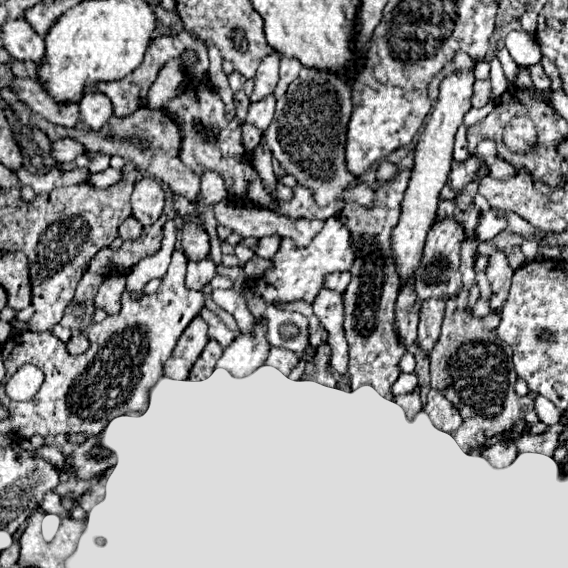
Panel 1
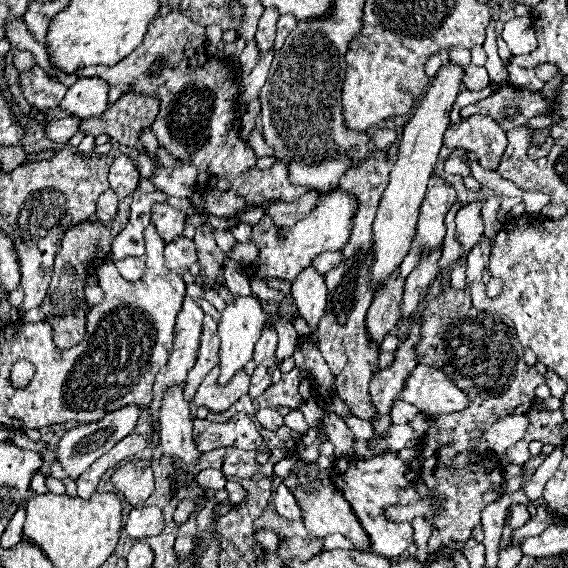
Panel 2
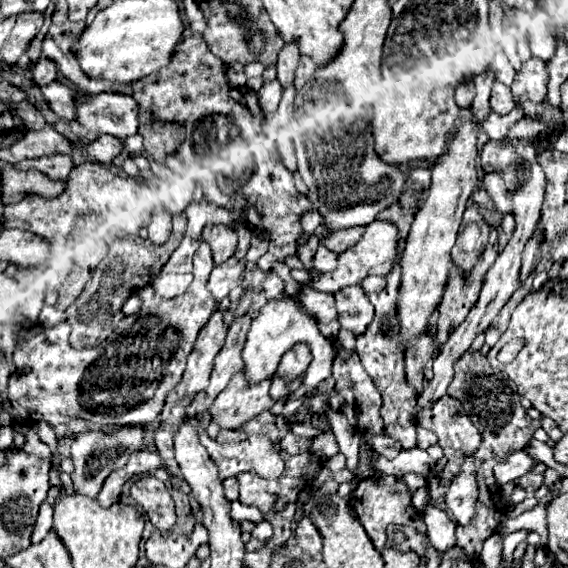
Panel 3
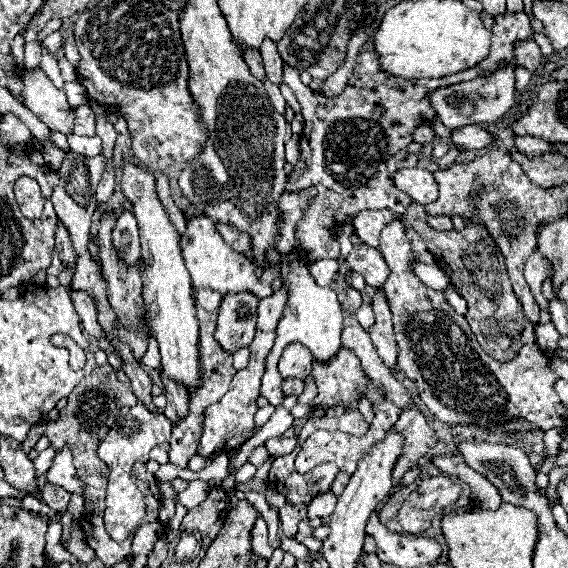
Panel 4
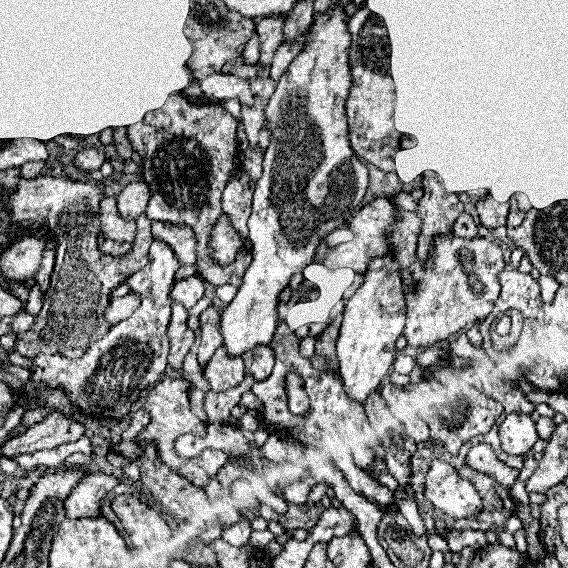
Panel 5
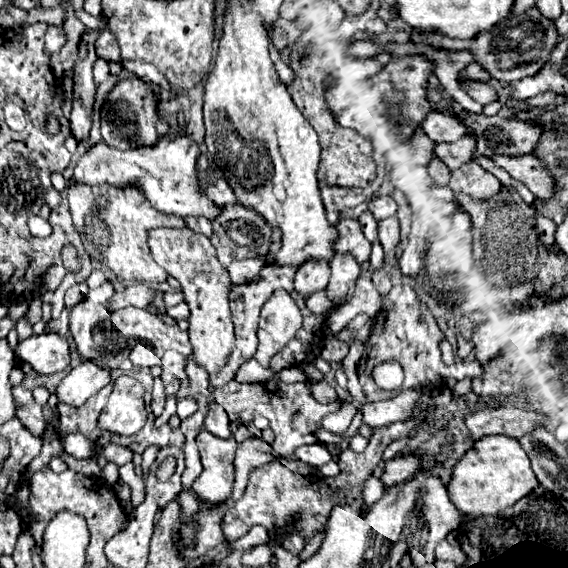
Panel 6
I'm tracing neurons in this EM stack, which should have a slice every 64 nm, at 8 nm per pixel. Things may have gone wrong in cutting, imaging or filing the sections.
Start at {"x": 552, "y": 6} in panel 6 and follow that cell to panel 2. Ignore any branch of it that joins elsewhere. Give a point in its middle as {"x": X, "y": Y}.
{"x": 23, "y": 60}

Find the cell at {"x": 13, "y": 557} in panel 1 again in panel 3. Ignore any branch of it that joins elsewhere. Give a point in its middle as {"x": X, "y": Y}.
{"x": 46, "y": 514}

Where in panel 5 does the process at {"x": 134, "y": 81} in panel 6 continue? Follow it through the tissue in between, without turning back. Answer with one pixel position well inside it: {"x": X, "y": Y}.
{"x": 439, "y": 209}

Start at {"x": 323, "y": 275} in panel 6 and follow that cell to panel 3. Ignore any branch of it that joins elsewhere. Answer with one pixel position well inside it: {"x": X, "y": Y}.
{"x": 295, "y": 363}

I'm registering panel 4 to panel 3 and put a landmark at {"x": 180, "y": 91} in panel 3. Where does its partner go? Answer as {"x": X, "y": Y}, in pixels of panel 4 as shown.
{"x": 388, "y": 96}

